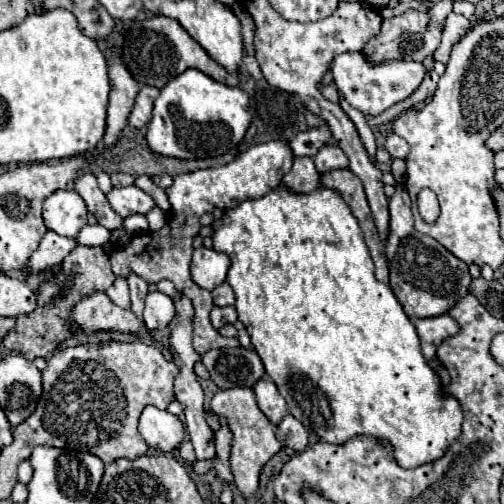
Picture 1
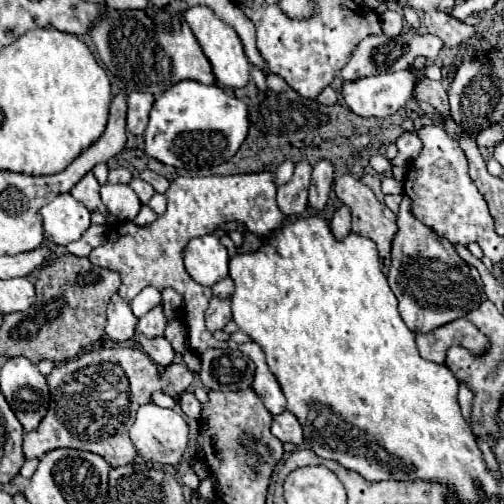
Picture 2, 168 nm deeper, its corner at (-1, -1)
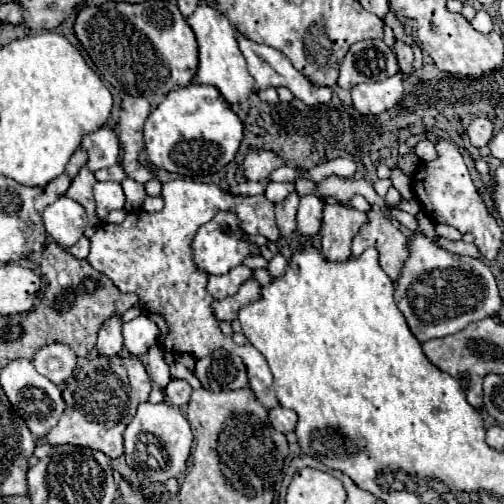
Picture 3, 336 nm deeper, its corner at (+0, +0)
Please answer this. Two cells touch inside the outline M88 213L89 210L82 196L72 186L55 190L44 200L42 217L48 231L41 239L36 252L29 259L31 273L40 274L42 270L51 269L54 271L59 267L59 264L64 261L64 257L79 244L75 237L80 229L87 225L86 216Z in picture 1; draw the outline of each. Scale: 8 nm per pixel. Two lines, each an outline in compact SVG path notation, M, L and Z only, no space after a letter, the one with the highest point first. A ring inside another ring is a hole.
M69 186L58 189L44 200L42 217L48 230L59 236L75 238L87 225L87 209L82 196Z
M52 230L46 231L36 252L29 259L31 273L40 274L42 270L56 270L73 248L79 243L75 238L59 236Z

